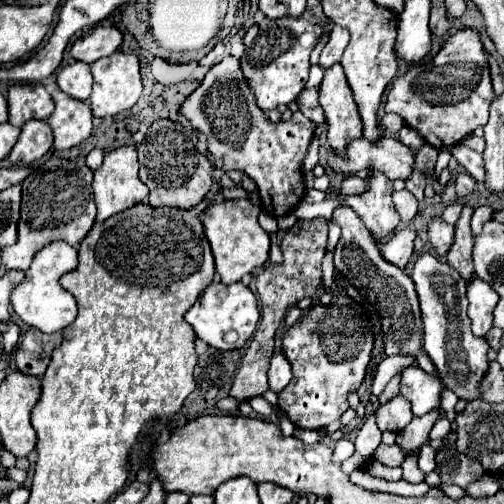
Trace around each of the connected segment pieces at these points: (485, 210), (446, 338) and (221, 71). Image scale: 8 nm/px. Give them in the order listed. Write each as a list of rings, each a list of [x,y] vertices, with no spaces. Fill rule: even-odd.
[[[480,206],[474,210],[472,216],[472,234],[478,236],[482,232],[482,226],[492,218],[492,208],[490,206]]]
[[[422,254],[416,260],[412,280],[416,284],[416,292],[422,308],[424,322],[424,350],[438,368],[440,380],[448,390],[452,390],[460,400],[472,402],[480,398],[480,380],[488,372],[488,342],[472,336],[470,320],[466,314],[466,280],[448,264],[440,262],[432,254]]]
[[[226,56],[222,62],[214,64],[200,86],[184,100],[180,114],[198,132],[206,134],[206,146],[218,170],[240,170],[256,182],[264,212],[280,218],[296,208],[286,204],[296,202],[304,194],[302,158],[313,139],[316,124],[300,112],[294,112],[290,120],[270,122],[256,106],[256,96],[240,70],[238,58]]]

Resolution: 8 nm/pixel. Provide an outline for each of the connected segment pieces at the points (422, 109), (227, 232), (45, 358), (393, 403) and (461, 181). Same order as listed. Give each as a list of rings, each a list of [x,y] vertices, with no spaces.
[[[462,28],[448,38],[444,48],[430,62],[412,66],[404,76],[394,80],[394,86],[390,88],[386,98],[386,112],[396,112],[398,116],[402,116],[406,126],[414,128],[428,144],[442,150],[442,148],[452,148],[460,144],[478,126],[484,126],[488,122],[488,108],[494,98],[496,94],[492,90],[488,58],[486,58],[486,50],[482,46],[480,34],[474,28]]]
[[[224,200],[220,204],[212,204],[202,214],[204,232],[216,260],[216,272],[220,274],[224,284],[240,282],[242,276],[252,274],[268,260],[270,238],[268,232],[258,224],[258,214],[260,206],[252,204],[250,200]]]
[[[30,328],[22,342],[18,344],[14,356],[16,356],[16,366],[20,372],[30,374],[30,376],[38,376],[42,378],[50,358],[52,358],[52,350],[54,346],[58,346],[62,342],[62,332],[54,332],[54,334],[44,334],[36,328]]]
[[[396,396],[392,400],[388,400],[386,404],[380,404],[378,412],[376,412],[376,424],[380,428],[380,432],[400,432],[404,430],[410,420],[412,420],[412,410],[410,404],[404,396]]]
[[[458,174],[458,178],[456,178],[456,198],[460,200],[460,198],[472,194],[474,186],[476,186],[476,180],[470,174]]]

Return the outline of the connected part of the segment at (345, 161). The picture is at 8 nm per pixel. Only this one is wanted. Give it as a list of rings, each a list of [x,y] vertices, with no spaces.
[[[386,136],[380,144],[368,144],[360,138],[348,144],[348,158],[340,158],[332,152],[328,158],[332,170],[344,172],[362,172],[368,166],[386,172],[390,180],[408,180],[414,174],[414,150],[404,146],[396,136]]]

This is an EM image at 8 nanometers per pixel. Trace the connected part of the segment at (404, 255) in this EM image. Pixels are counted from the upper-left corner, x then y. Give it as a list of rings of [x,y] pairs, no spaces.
[[[410,228],[398,230],[392,240],[388,240],[382,246],[382,256],[386,256],[392,264],[396,264],[398,268],[406,268],[412,252],[414,252],[414,240],[416,240],[416,232]]]

